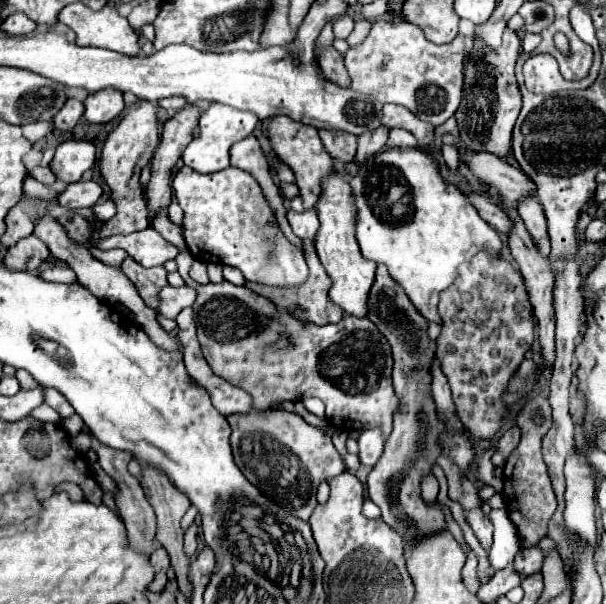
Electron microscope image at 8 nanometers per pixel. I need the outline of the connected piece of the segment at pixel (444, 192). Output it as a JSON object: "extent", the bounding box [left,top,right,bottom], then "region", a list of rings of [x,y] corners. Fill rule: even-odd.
{"extent":[351,148,503,324],"region":[[[391,148],[391,150],[381,152],[379,156],[373,158],[373,162],[359,166],[357,174],[351,178],[351,186],[353,186],[355,206],[357,206],[357,242],[361,246],[361,254],[367,260],[385,264],[391,272],[391,276],[395,276],[397,284],[401,284],[405,288],[405,292],[407,292],[409,300],[415,304],[415,308],[429,322],[443,324],[439,310],[437,310],[439,294],[457,280],[459,266],[469,262],[475,256],[475,252],[483,250],[483,252],[501,254],[503,244],[501,244],[499,234],[485,220],[481,220],[481,216],[475,212],[475,208],[467,204],[463,192],[457,186],[449,184],[439,174],[433,158],[427,156],[425,152],[421,152],[419,148]],[[393,184],[405,184],[405,188],[409,188],[409,210],[413,210],[413,216],[407,220],[393,220],[393,208],[383,208],[387,190],[391,190]]]}

